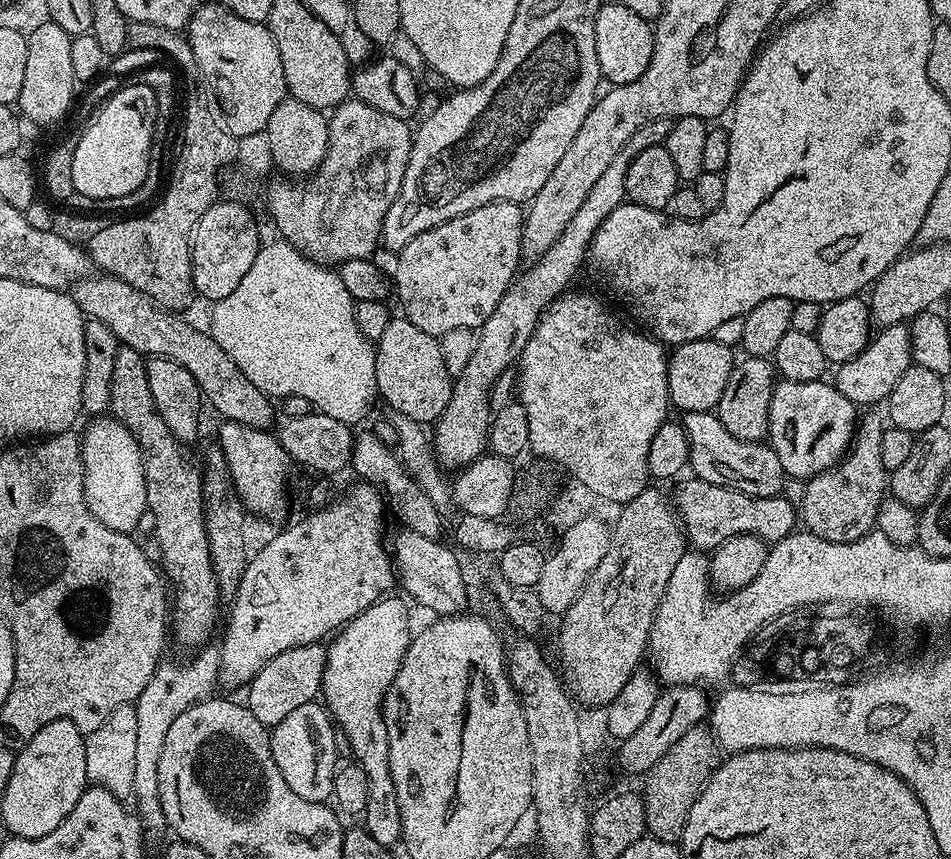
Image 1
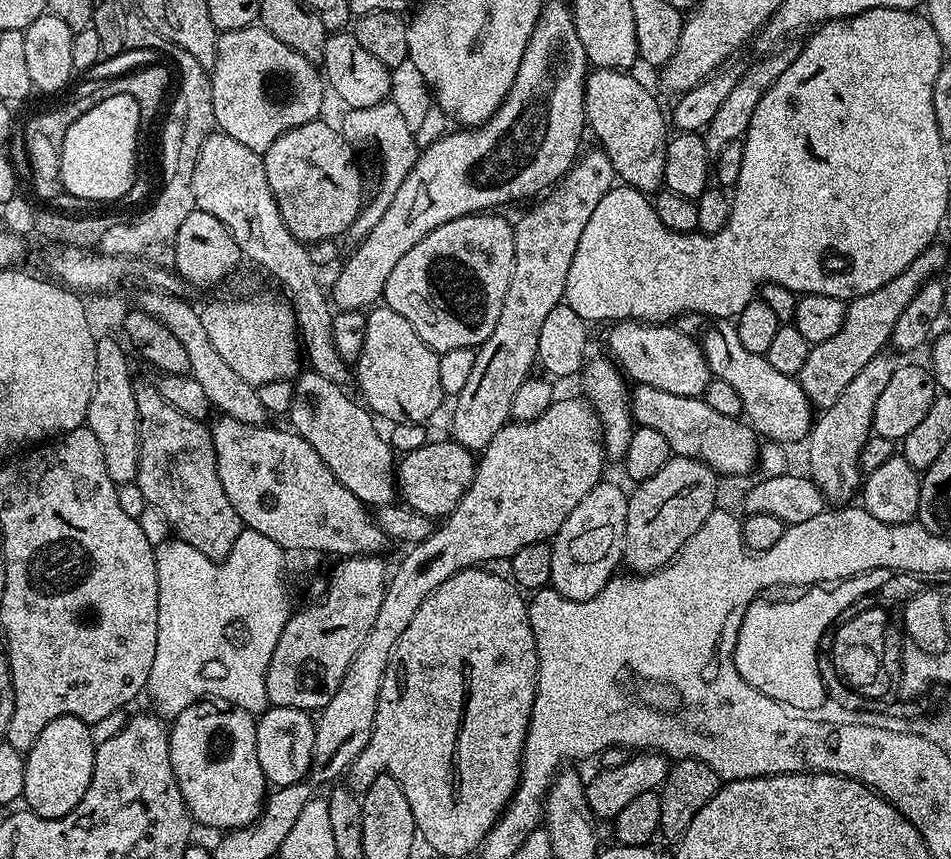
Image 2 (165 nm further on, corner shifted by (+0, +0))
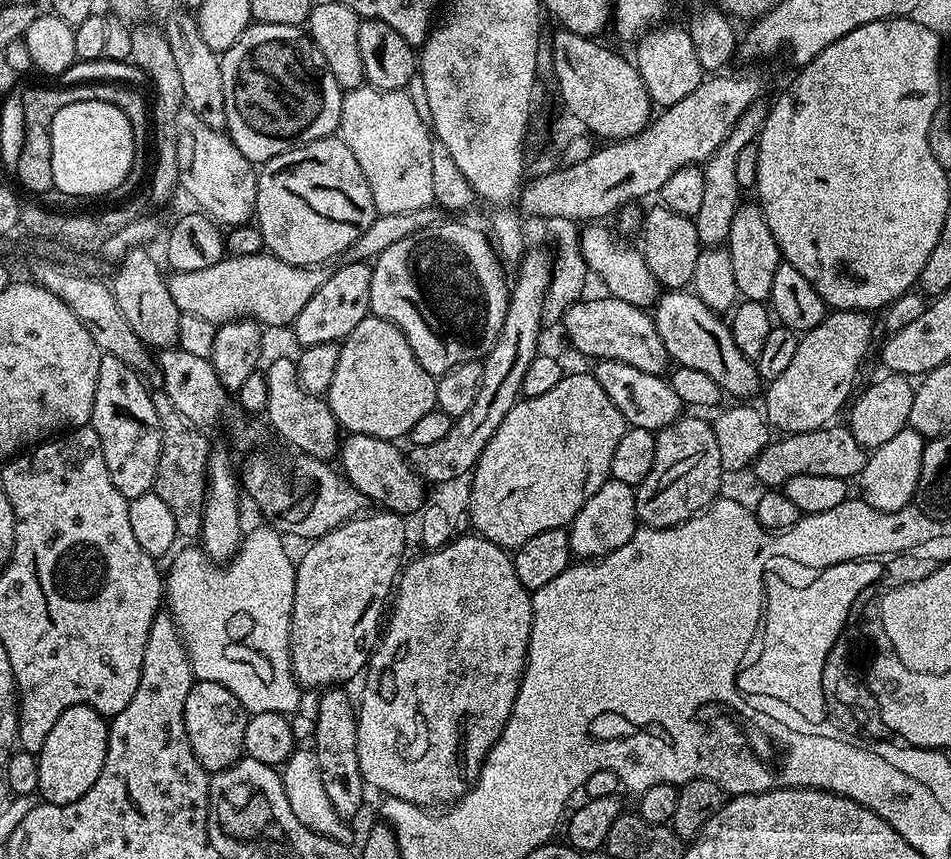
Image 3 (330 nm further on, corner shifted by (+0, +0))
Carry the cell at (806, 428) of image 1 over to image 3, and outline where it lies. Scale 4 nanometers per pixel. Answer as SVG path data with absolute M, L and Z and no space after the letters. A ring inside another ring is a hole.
M668 290L661 295L654 305L651 318L656 324L658 338L662 338L662 346L666 346L669 361L679 367L690 370L702 370L718 382L718 386L728 395L736 398L752 398L756 387L762 384L755 363L738 350L732 337L732 329L722 321L721 313L710 310L702 298L698 298L691 290Z

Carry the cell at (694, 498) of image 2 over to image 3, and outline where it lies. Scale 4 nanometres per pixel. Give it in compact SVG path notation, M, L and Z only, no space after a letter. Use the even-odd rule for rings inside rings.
M684 414L656 433L654 466L642 483L635 485L636 519L650 528L673 528L703 512L721 495L720 479L726 476L718 454L718 438L700 414Z

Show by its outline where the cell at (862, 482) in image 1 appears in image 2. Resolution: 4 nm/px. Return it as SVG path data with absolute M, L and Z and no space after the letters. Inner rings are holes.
M891 351L879 352L858 375L850 381L850 386L842 390L842 394L834 402L834 406L823 409L812 421L812 431L806 437L808 444L807 475L818 486L825 501L832 506L844 506L852 495L857 495L862 484L860 471L860 455L862 446L866 446L869 436L873 435L872 419L874 418L874 402L882 394L882 389L890 383L890 377L898 366L898 360Z

